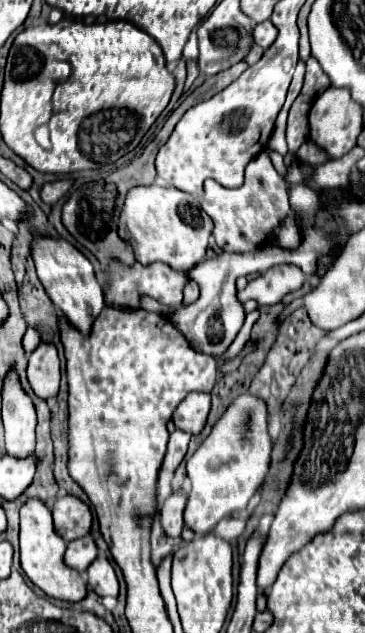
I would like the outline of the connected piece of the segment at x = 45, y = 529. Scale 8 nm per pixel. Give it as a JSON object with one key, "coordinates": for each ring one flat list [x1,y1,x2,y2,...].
{"coordinates":[[28,498,26,504,20,508,20,562,26,576,42,588,48,596,66,600,66,602,80,602,86,596,86,584,82,582,76,570,64,566,64,550,66,542,56,534,52,524,50,508,40,498]]}

